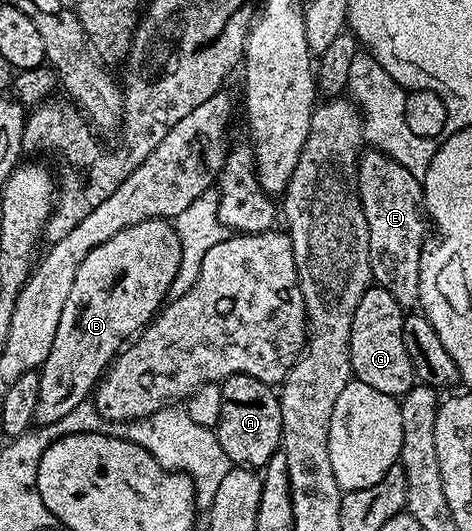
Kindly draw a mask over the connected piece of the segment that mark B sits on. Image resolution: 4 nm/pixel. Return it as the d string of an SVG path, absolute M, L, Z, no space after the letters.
M166 219L136 223L112 235L108 243L100 243L100 247L92 247L92 251L88 251L84 263L80 263L80 271L76 271L68 303L64 303L64 312L60 314L60 327L56 327L52 351L48 351L48 359L38 373L40 399L36 399L35 426L55 425L57 421L64 419L64 415L68 415L68 411L76 411L76 407L87 404L88 398L95 392L96 386L124 343L149 325L171 296L172 281L176 277L180 261L180 239L177 238L175 226Z

